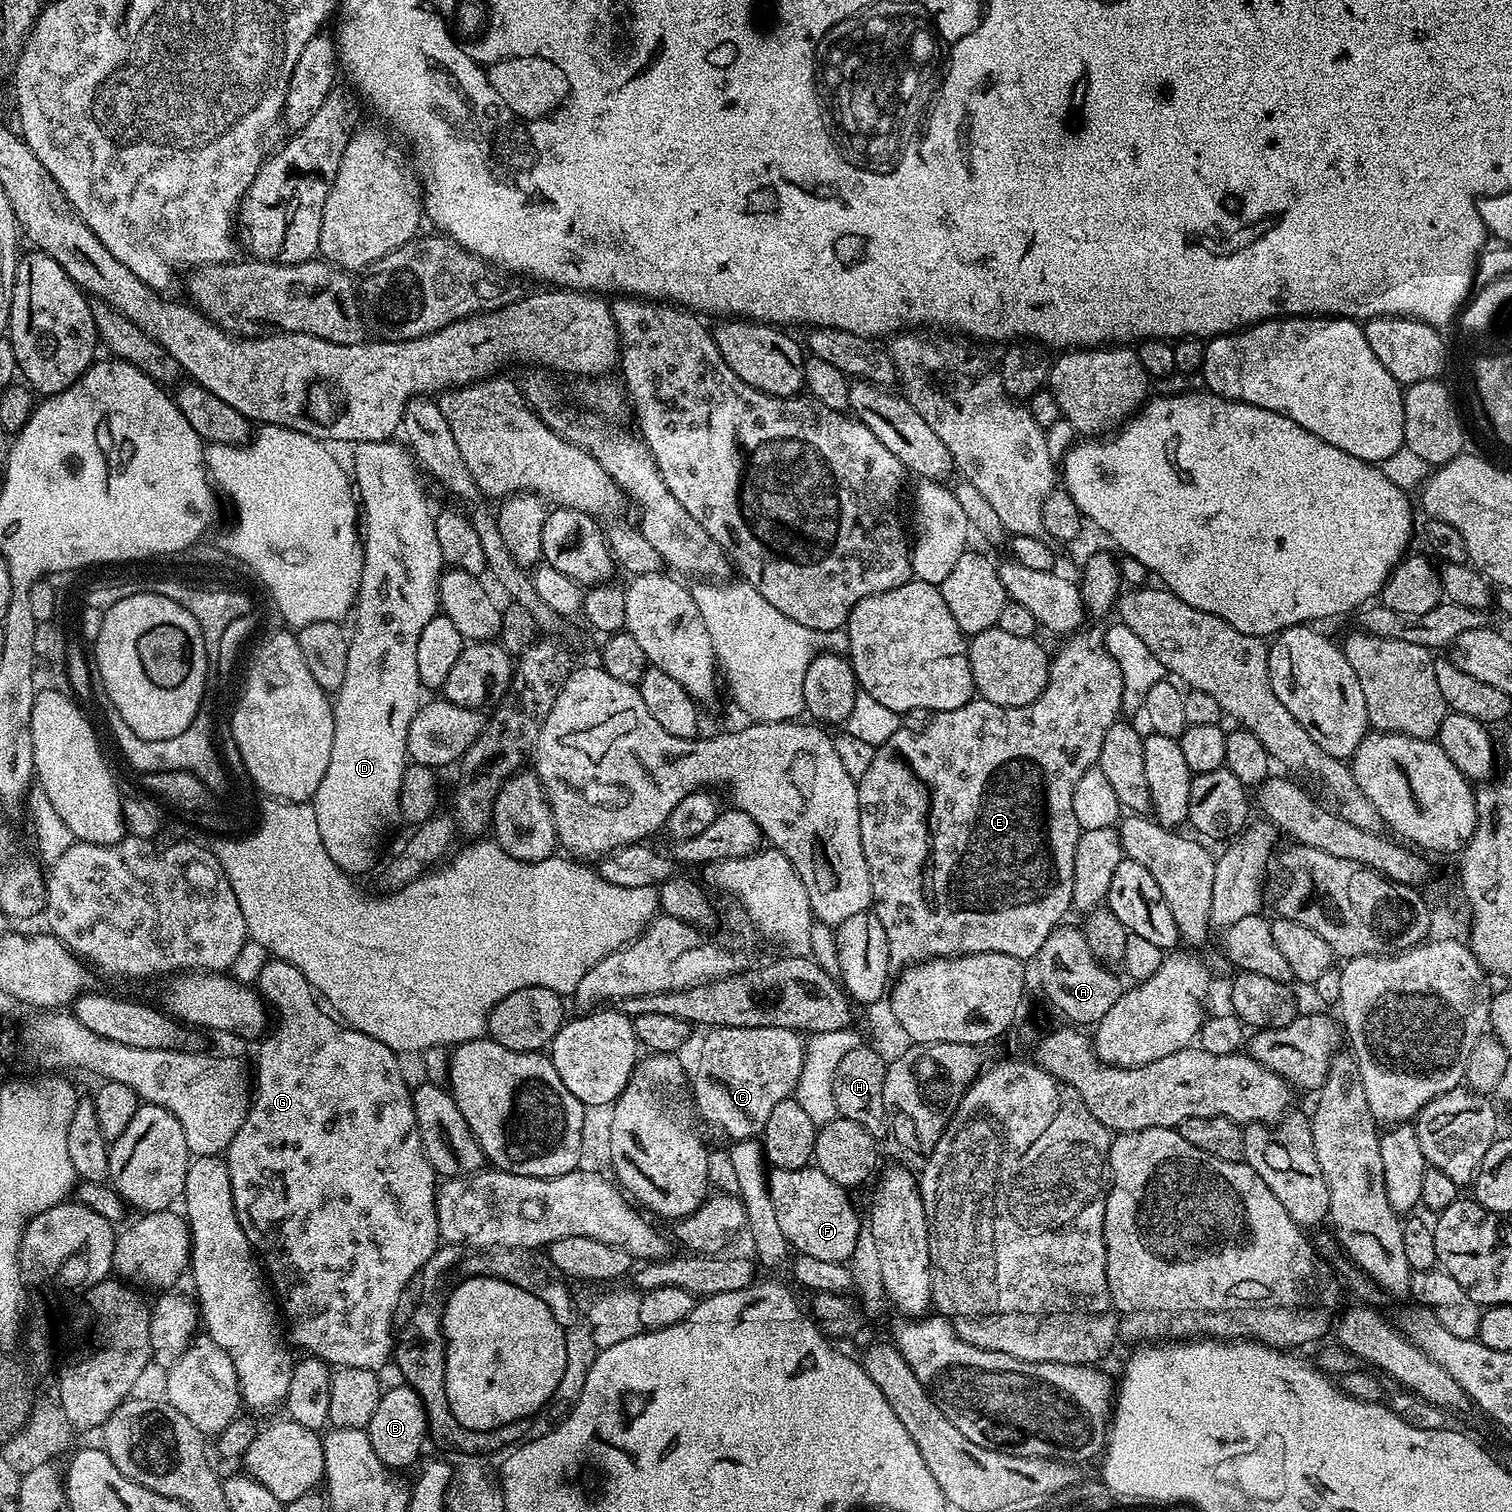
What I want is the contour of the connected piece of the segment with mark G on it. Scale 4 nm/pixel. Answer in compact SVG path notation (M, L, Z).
M270 958L262 966L254 984L261 997L274 1009L274 1027L259 1041L261 1044L260 1053L256 1056L256 1076L254 1072L254 1099L242 1126L234 1134L226 1149L234 1210L238 1214L238 1222L250 1242L253 1253L258 1257L270 1281L270 1287L282 1313L283 1323L286 1325L287 1339L295 1347L297 1344L302 1350L301 1353L316 1356L329 1366L361 1368L379 1373L380 1368L390 1364L390 1357L394 1352L392 1315L398 1304L398 1298L401 1297L406 1284L417 1279L416 1271L433 1259L442 1244L436 1213L438 1177L424 1153L418 1122L414 1118L412 1088L404 1077L403 1070L400 1069L401 1057L392 1052L390 1046L378 1042L378 1038L370 1038L370 1034L362 1034L349 1028L331 1011L323 1007L320 1009L316 1005L317 993L310 986L310 982L306 982L298 966L285 960Z

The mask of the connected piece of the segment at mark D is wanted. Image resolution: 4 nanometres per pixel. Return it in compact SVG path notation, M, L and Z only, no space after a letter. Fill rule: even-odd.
M392 440L361 442L351 449L352 460L356 463L354 488L362 509L364 561L354 605L356 629L351 629L348 642L346 678L342 678L342 686L335 692L332 705L334 746L330 746L330 766L326 766L322 786L318 786L314 797L322 846L326 846L326 854L334 858L338 867L349 874L377 867L384 831L400 816L402 774L409 763L410 722L414 722L414 714L422 703L418 638L422 638L426 622L440 612L440 573L446 568L442 549L438 547L434 508L428 505L421 473L409 449L403 443L396 443Z

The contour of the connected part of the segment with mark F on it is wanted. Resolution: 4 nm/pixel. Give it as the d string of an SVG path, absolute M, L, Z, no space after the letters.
M815 1166L798 1170L772 1168L768 1172L768 1197L774 1202L778 1230L782 1230L789 1245L801 1256L839 1264L851 1261L860 1244L860 1216L848 1196L849 1189L830 1182Z

